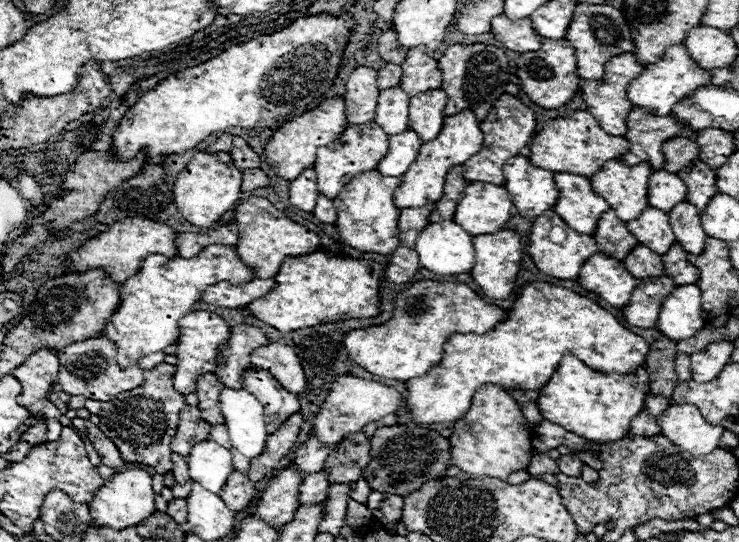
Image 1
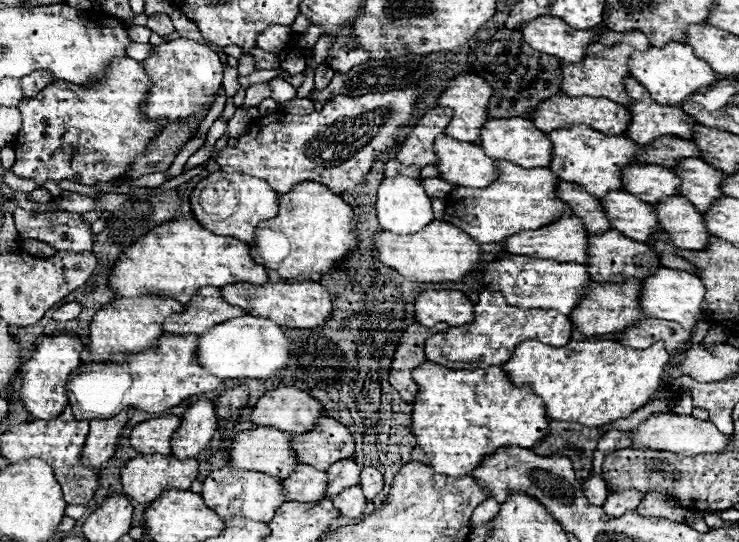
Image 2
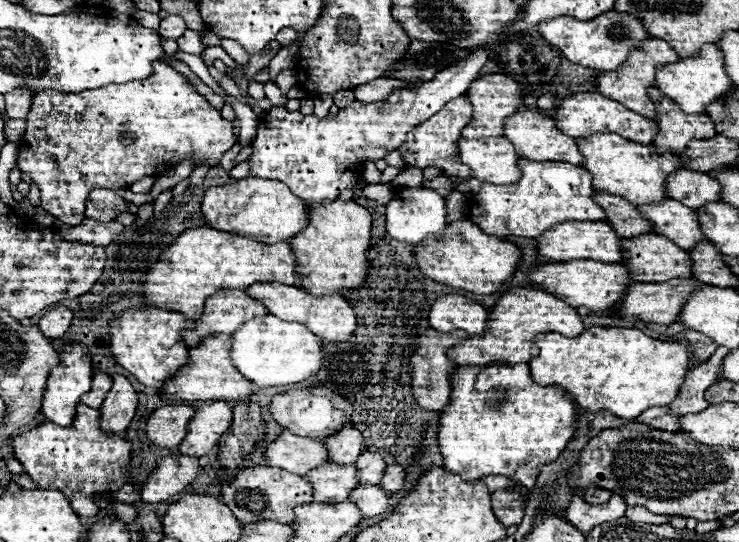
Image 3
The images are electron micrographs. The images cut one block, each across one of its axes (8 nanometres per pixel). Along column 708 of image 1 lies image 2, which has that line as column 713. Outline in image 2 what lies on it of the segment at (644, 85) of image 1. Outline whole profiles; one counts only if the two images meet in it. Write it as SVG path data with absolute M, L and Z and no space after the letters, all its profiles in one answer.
M668 44L668 48L650 46L644 52L634 52L634 56L630 56L628 60L628 70L634 80L638 80L644 88L648 88L648 92L658 104L668 106L678 106L698 88L716 82L716 74L712 72L712 68L704 60L696 58L688 44Z

